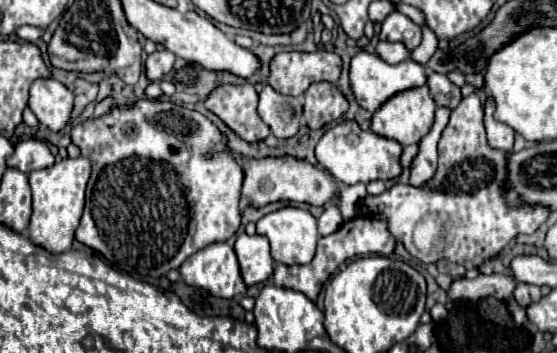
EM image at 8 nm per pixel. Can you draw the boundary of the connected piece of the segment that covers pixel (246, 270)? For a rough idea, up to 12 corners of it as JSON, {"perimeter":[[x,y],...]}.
{"perimeter":[[239,234],[234,244],[247,286],[273,274],[267,238]]}

